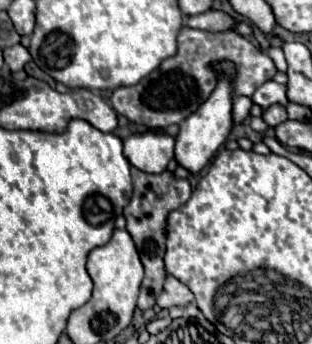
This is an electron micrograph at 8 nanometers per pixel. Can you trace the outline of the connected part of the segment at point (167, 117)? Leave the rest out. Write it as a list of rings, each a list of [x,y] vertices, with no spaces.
[[[181,28],[179,32],[179,50],[175,56],[161,62],[161,66],[151,72],[145,80],[129,88],[117,88],[111,96],[111,104],[117,114],[127,116],[131,122],[141,124],[145,128],[167,128],[171,124],[179,124],[199,108],[213,92],[215,72],[213,62],[217,60],[233,60],[237,66],[235,78],[235,94],[253,96],[253,92],[277,74],[273,60],[255,48],[249,40],[239,36],[237,32],[205,32],[195,28]]]

